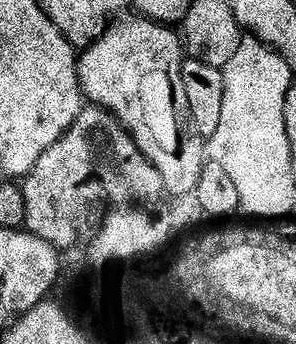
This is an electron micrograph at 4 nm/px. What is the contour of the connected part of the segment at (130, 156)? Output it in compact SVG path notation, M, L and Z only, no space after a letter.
M84 107L79 112L67 134L57 139L57 143L53 143L53 147L49 147L49 151L37 159L33 171L22 178L21 188L26 231L60 251L71 249L78 243L87 220L94 215L98 205L112 201L110 204L115 207L135 207L143 203L139 201L155 201L165 193L161 171L157 171L157 167L153 167L151 160L140 151L130 130L119 122L115 114L98 107Z

